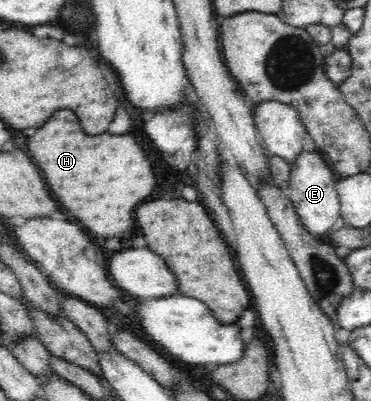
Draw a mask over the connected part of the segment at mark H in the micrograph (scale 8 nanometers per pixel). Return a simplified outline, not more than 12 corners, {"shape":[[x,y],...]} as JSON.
{"shape":[[59,109],[27,141],[87,233],[127,239],[155,187],[133,135]]}

